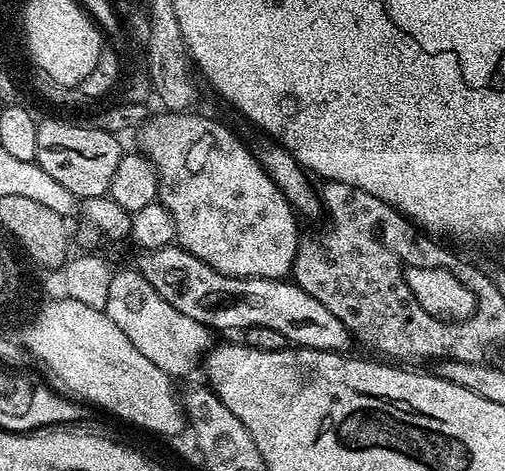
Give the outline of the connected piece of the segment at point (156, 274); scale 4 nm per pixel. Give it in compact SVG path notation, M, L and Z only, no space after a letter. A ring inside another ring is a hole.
M178 245L162 247L156 251L143 251L140 256L137 270L143 274L145 281L149 281L149 285L153 285L153 289L157 289L157 293L161 293L161 297L165 297L165 301L169 301L169 305L173 305L173 309L185 313L185 317L193 317L193 321L204 323L205 326L216 332L235 330L238 332L240 329L249 327L268 327L277 329L277 333L284 335L288 344L295 347L343 353L350 348L347 346L352 346L353 340L345 329L345 325L341 321L337 321L337 317L333 317L333 313L329 313L329 309L325 309L325 305L321 305L321 301L317 301L317 297L309 297L309 293L305 293L305 289L301 289L293 281L287 279L238 279L232 275L223 275Z

